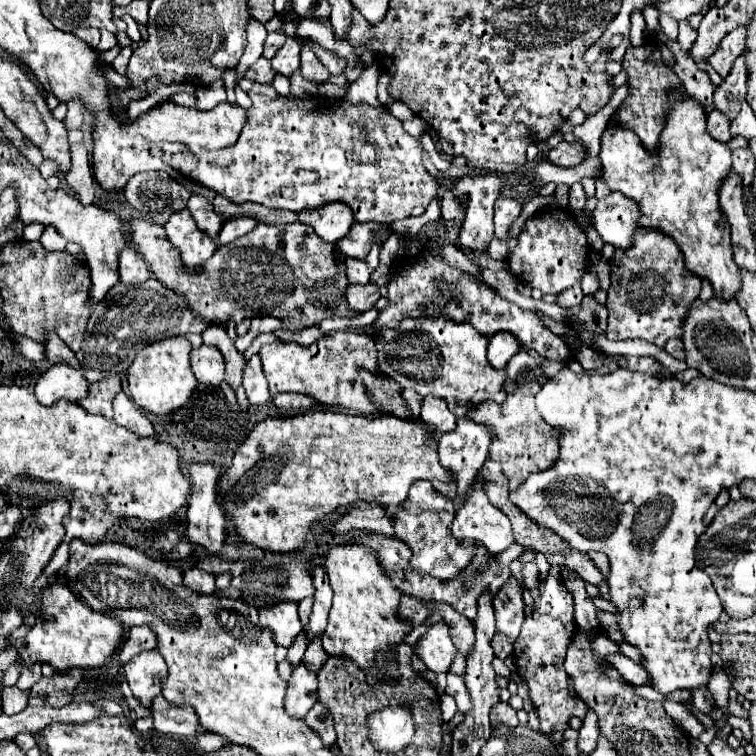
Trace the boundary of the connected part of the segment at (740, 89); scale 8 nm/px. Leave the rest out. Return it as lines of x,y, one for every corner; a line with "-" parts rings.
741,55
733,63
733,69
727,75
727,79
715,89
715,95
713,95
715,109
719,109
723,115
727,115
729,121
733,121
735,115
739,115
739,107
745,101
745,95
747,95
745,83
747,83
747,67
745,67
745,59

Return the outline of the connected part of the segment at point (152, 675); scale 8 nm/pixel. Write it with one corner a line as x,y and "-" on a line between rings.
143,651
135,655
135,659
131,659
123,669
135,699
143,707
151,707
153,699
161,695
159,671
167,671
167,665
163,663
159,651

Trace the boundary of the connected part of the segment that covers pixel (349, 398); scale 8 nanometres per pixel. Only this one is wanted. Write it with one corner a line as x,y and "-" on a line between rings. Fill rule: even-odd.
331,333
323,335
319,341
309,347
299,343
275,341
261,347
259,357
263,361
263,371
269,381
269,393
305,393
315,397
319,403
329,407
355,409
359,413
375,413
375,403
365,395
365,385
357,375
357,369
379,371
377,367
377,349
375,341
369,335
357,333

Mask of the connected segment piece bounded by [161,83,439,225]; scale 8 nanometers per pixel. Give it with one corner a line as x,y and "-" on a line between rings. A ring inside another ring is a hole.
253,83
249,97
253,105
247,111
247,123
235,145
219,151
193,153
181,143
163,143
161,149
169,153
167,161
193,181
225,195
235,203
253,201
269,209
285,209
293,213
319,209
327,203
347,203
359,223
371,221
391,225
397,219
409,217
413,207
427,207
439,193
439,181
425,169
419,143
385,107
347,105
343,99
333,99
333,115
327,115
327,107
315,101
283,97
271,85
259,83
-
361,129
367,129
365,139

